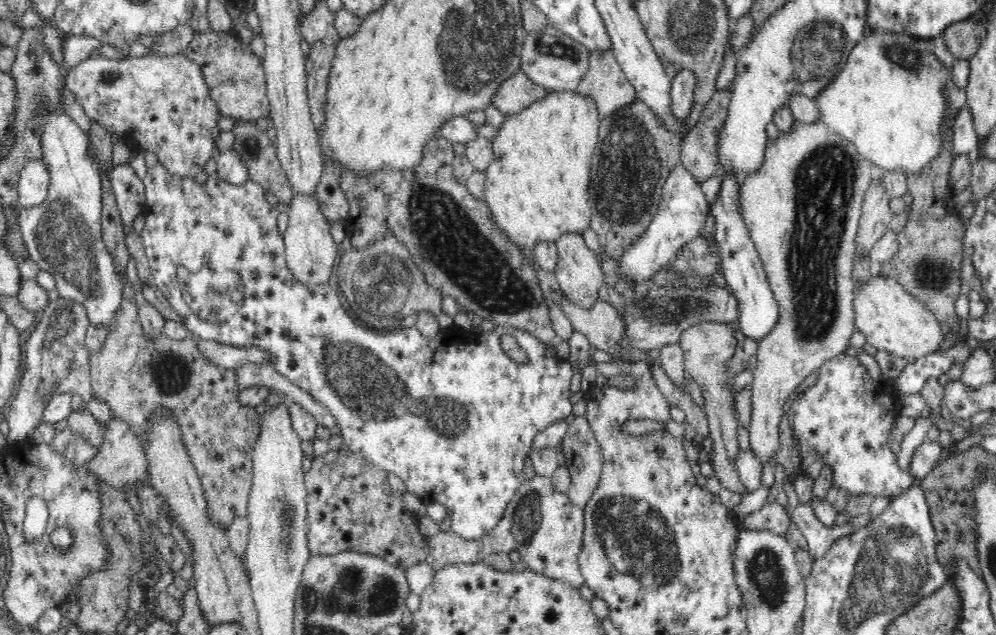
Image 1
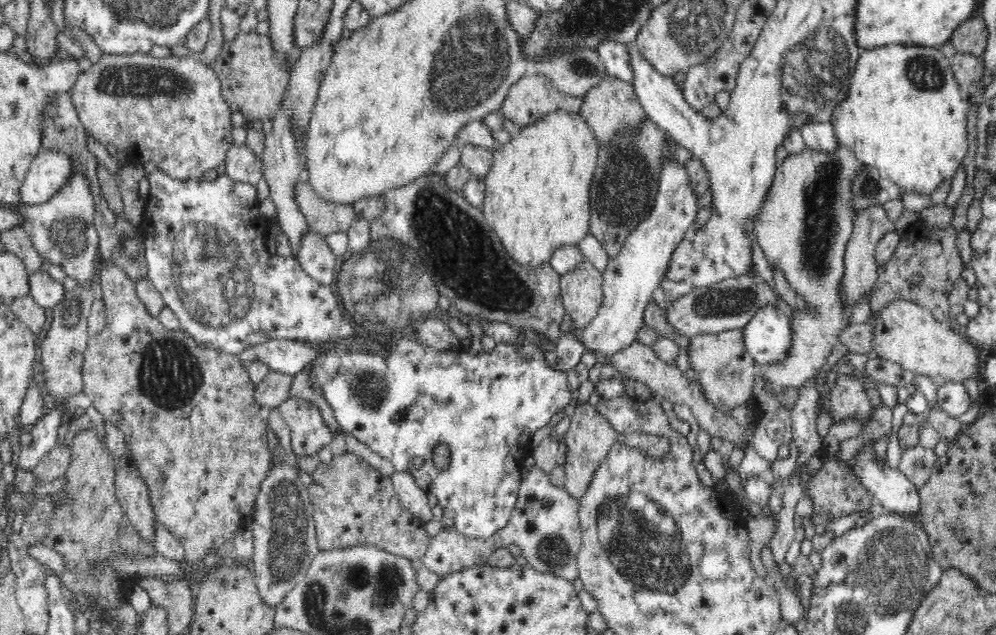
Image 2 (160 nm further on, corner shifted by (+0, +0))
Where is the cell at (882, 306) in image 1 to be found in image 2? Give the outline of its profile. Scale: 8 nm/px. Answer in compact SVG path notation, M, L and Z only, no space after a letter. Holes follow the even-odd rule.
M896 299L884 306L883 310L876 315L874 313L869 320L874 328L873 350L879 358L890 360L900 366L902 369L911 372L929 376L931 379L940 376L948 382L964 382L968 378L980 380L980 354L972 345L967 337L960 336L960 330L951 327L948 322L942 323L934 319L932 312L915 302L906 302L902 299Z

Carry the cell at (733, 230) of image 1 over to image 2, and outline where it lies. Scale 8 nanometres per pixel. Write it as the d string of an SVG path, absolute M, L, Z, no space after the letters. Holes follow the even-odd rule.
M765 307L742 329L746 351L764 368L784 361L792 347L791 318Z

